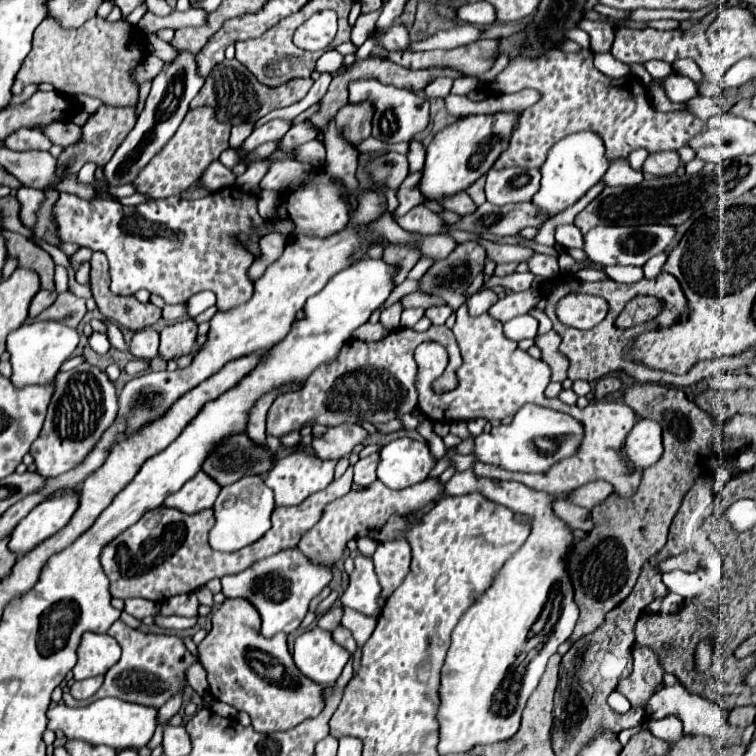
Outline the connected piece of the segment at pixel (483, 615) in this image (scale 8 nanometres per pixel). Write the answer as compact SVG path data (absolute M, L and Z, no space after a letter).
M470 469L456 473L444 485L444 495L464 495L472 491L480 491L496 503L512 503L512 511L530 517L532 533L526 539L526 543L504 563L494 583L460 617L458 625L452 631L452 643L442 667L440 707L436 713L436 721L440 725L440 743L438 743L440 755L470 753L470 749L474 749L476 745L494 745L514 737L526 701L536 689L548 659L558 651L560 643L564 643L572 635L578 619L578 605L574 603L574 587L570 585L570 577L566 571L566 553L570 553L570 549L574 547L574 535L568 523L560 519L552 509L552 503L556 499L568 499L570 493L546 495L542 491L528 489L522 483L478 479Z

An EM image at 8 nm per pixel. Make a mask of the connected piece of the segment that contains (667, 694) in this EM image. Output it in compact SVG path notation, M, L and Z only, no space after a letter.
M676 681L674 685L662 687L658 693L654 693L650 697L650 701L644 707L646 721L658 721L658 719L664 719L668 715L676 715L682 721L682 727L684 727L686 735L706 735L706 737L712 737L712 739L722 739L722 743L726 747L730 747L734 743L740 743L740 745L746 747L750 743L750 739L752 739L752 733L754 733L754 725L750 725L746 729L734 729L734 727L730 727L727 721L727 711L718 707L716 703L700 697L700 695L688 693L688 689L680 681Z

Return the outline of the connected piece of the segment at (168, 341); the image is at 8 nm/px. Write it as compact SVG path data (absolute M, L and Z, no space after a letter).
M182 319L174 325L168 325L160 331L160 349L158 357L168 361L174 361L182 355L194 355L200 347L196 347L198 337L198 325L194 319Z

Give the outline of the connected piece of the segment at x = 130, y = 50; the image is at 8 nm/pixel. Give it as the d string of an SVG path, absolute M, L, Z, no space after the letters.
M50 15L36 27L32 51L24 59L12 95L20 95L30 83L52 83L58 93L84 93L114 107L132 107L138 103L138 87L130 81L130 71L142 63L146 49L142 39L132 39L130 23L108 23L100 17L86 21L78 29L64 29Z

